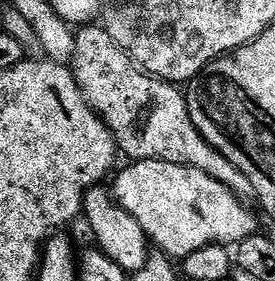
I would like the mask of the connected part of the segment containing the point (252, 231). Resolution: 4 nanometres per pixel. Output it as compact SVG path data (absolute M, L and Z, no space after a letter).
M133 161L128 166L126 171L116 172L111 194L123 210L143 225L150 244L160 254L183 261L195 249L212 243L236 245L258 234L257 219L245 208L248 206L227 185L215 181L215 177L167 161Z

